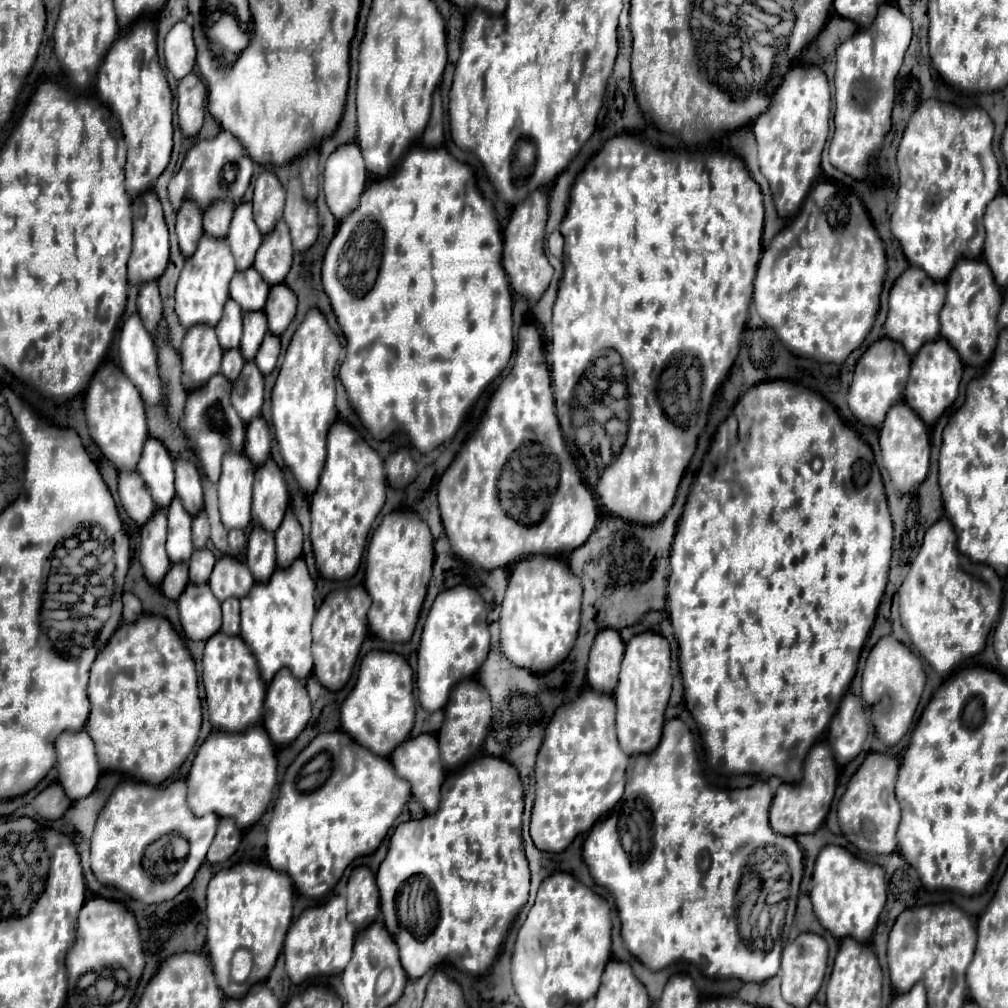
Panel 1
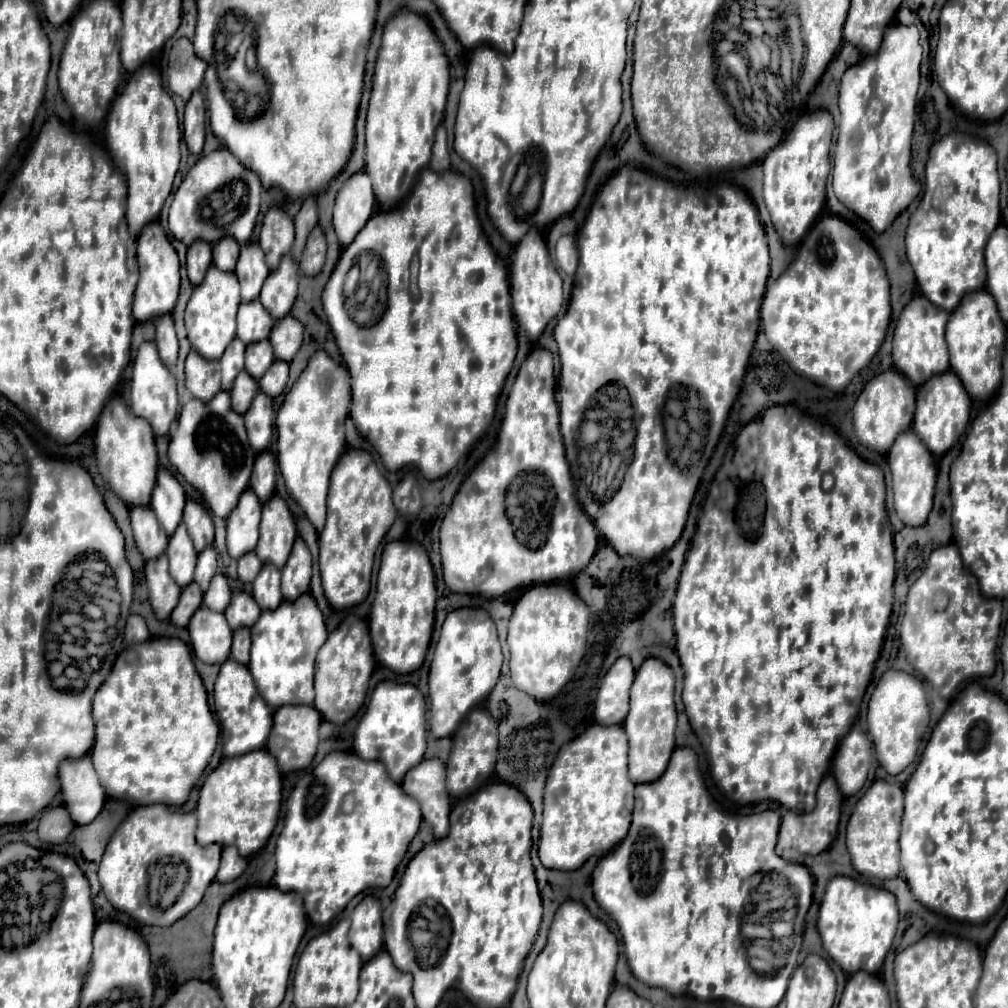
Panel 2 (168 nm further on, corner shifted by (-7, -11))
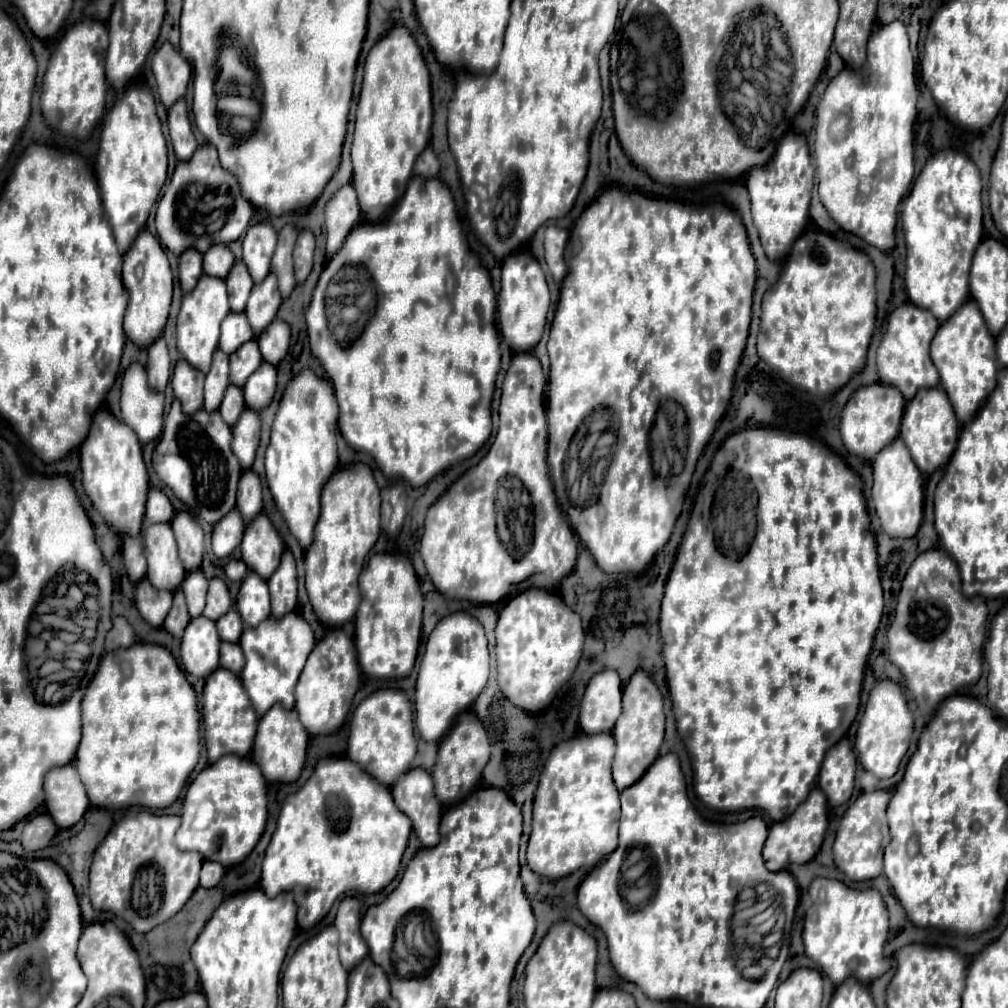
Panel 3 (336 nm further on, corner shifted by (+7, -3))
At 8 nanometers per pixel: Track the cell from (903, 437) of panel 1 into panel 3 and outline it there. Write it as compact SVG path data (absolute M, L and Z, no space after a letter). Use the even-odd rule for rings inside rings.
M897 438L889 448L883 448L873 462L873 502L881 528L889 538L913 538L923 518L923 478L913 464L909 450Z

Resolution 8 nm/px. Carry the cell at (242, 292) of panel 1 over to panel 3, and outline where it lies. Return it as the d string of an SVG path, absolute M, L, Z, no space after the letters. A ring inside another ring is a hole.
M231 312L225 318L225 324L221 324L221 338L219 338L219 348L231 356L241 348L245 342L253 338L253 332L249 332L249 322L245 320L245 314L235 314Z

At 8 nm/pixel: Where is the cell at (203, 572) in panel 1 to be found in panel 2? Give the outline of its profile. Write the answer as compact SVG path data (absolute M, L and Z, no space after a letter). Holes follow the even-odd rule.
M217 572L211 578L207 592L203 594L203 604L215 612L223 612L223 608L227 608L227 600L231 600L231 590L229 590L227 578L221 572Z

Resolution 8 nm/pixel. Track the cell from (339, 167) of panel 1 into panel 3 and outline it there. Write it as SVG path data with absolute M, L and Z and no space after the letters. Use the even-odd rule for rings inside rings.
M343 186L325 208L325 228L327 228L327 254L333 256L343 246L349 232L359 224L361 210L357 204L357 194L353 186Z

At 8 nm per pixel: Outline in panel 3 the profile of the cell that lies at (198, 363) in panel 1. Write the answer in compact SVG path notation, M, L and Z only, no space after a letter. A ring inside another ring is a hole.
M179 360L173 372L173 392L175 398L181 402L185 414L193 414L203 408L203 380L205 374L197 372L185 360Z

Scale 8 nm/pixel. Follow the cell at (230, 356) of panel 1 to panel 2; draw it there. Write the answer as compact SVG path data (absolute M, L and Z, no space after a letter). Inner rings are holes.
M245 370L239 372L239 376L235 378L233 382L233 388L231 388L231 402L233 402L233 408L235 412L243 414L247 410L247 404L251 404L251 396L255 396L255 392L259 390L259 384L255 378L251 378Z

